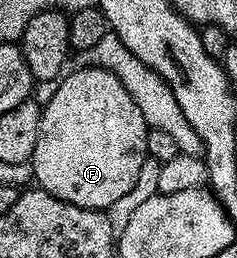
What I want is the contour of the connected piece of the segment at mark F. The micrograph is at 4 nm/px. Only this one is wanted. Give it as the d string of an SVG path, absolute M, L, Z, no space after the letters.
M84 66L72 71L72 74L67 72L59 78L59 87L57 92L53 92L53 100L42 107L41 132L29 170L35 173L39 181L36 183L53 196L81 208L107 212L112 204L137 184L138 173L148 158L149 127L145 116L141 116L141 108L133 104L133 96L125 92L125 84L121 84L113 72L101 66Z

